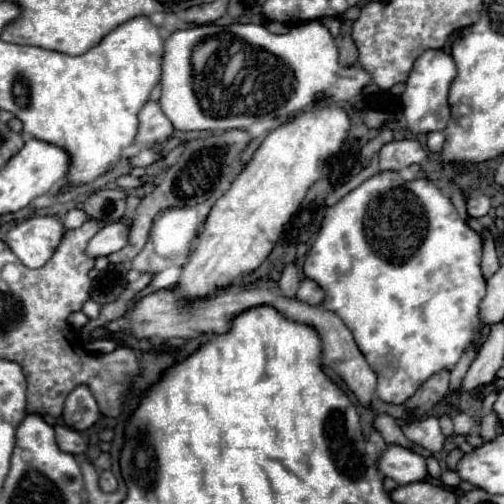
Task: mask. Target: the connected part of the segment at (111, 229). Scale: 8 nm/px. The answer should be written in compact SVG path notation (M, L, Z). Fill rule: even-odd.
M123 221L109 223L95 233L95 237L89 241L85 253L91 259L107 257L107 255L123 249L127 245L127 237L129 237L129 229L123 225Z

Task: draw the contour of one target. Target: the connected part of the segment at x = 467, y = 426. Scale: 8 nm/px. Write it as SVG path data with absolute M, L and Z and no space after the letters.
M463 413L453 415L453 421L455 421L455 433L457 435L471 435L471 433L477 431L477 423Z

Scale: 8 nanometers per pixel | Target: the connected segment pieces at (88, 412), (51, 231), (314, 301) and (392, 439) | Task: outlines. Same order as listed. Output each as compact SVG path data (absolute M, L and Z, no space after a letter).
M79 385L65 399L65 405L63 405L65 425L77 431L83 431L91 427L97 419L99 419L99 407L97 407L95 397L85 385Z
M31 217L7 233L7 245L23 265L41 267L59 247L63 233L63 223L57 217Z
M303 279L301 287L297 291L297 299L305 301L309 305L321 305L321 301L325 299L325 291L311 279Z
M379 415L379 417L375 419L375 429L381 433L381 437L385 439L387 445L401 445L401 447L407 447L407 449L411 449L411 451L417 451L417 453L423 455L423 457L431 457L431 451L427 451L425 447L421 447L421 445L417 445L417 443L411 443L411 441L405 437L405 433L401 431L401 427L395 423L393 417L389 417L389 415Z

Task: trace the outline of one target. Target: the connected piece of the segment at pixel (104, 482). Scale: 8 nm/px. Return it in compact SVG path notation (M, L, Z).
M101 471L99 473L99 487L105 493L113 493L117 489L117 479L113 477L111 471Z

